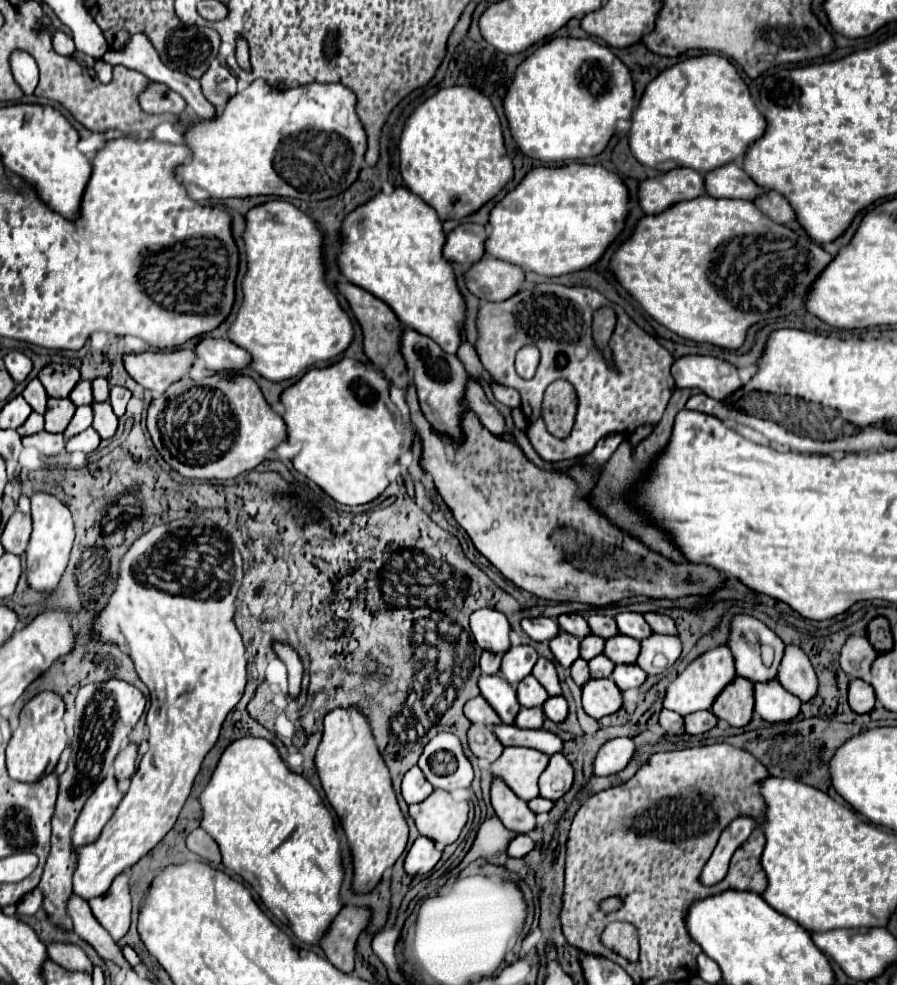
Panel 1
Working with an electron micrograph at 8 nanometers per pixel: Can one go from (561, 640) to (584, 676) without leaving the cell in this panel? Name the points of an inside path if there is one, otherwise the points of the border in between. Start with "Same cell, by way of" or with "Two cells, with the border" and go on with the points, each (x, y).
Two cells, with the border (569, 669), (569, 667), (572, 667), (572, 664), (576, 662), (576, 660), (579, 657), (581, 657)

